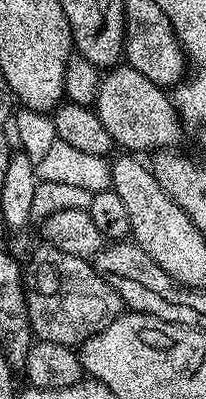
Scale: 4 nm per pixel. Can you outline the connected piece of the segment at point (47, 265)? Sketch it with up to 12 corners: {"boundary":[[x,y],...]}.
{"boundary":[[42,243],[24,269],[37,340],[73,348],[123,315],[90,261]]}

